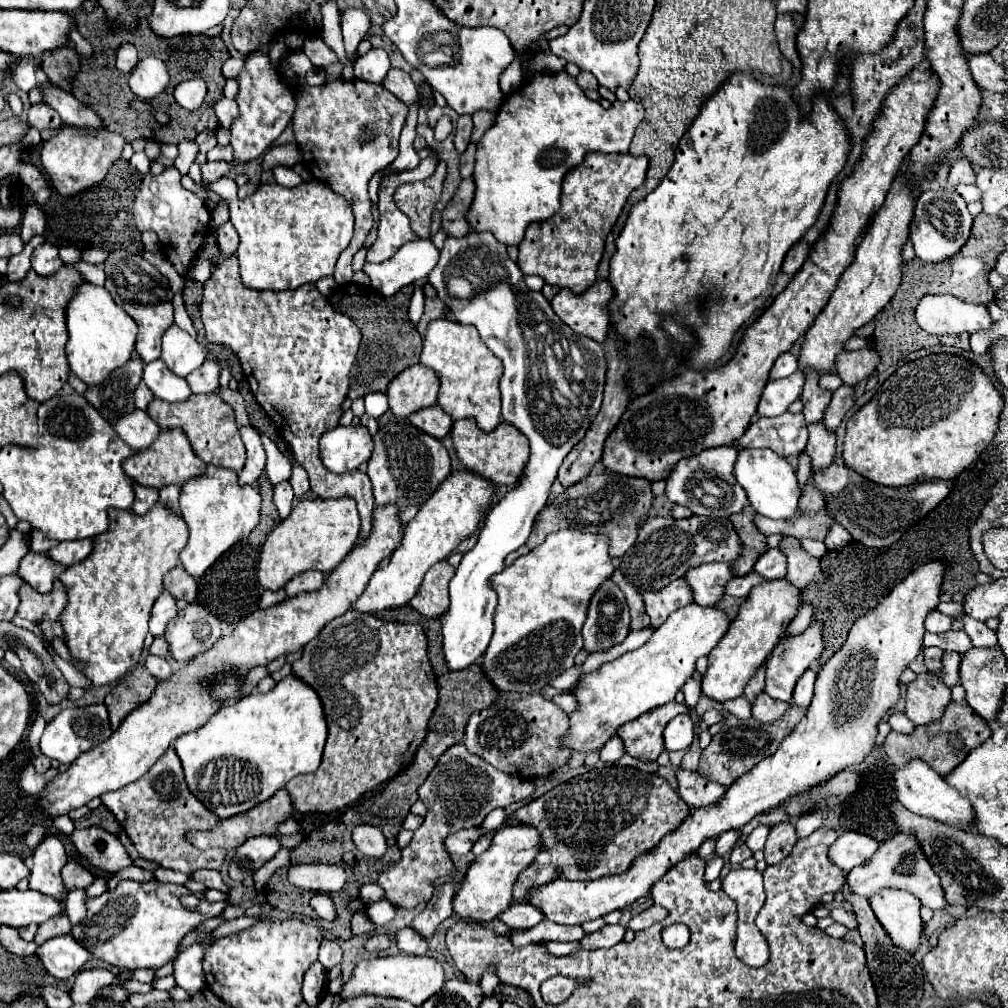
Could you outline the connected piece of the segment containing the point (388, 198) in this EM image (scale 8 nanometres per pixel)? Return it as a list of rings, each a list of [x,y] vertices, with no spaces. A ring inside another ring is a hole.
[[[424,158],[420,166],[416,166],[414,170],[404,170],[386,176],[386,180],[380,186],[380,200],[378,200],[378,208],[380,208],[378,238],[370,246],[366,262],[386,262],[396,254],[396,250],[402,244],[416,238],[414,232],[410,232],[408,216],[404,212],[398,212],[398,206],[394,204],[394,192],[400,184],[430,178],[434,170],[436,170],[436,162],[432,158]]]

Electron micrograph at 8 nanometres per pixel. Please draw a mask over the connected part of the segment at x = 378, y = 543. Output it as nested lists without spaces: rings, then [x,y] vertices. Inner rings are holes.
[[[378,506],[374,510],[374,524],[370,536],[364,540],[364,544],[356,546],[344,558],[344,562],[340,562],[328,574],[320,590],[300,594],[296,598],[288,598],[268,610],[256,610],[246,620],[242,620],[232,630],[232,634],[222,636],[208,652],[192,660],[182,670],[174,672],[170,680],[160,682],[150,702],[130,712],[126,720],[120,724],[120,728],[106,742],[80,754],[70,764],[68,770],[58,772],[44,786],[44,790],[36,798],[36,810],[50,818],[56,818],[88,804],[92,798],[98,798],[110,790],[118,790],[138,780],[154,766],[154,762],[170,748],[170,744],[178,736],[200,728],[222,706],[222,702],[210,698],[208,694],[210,680],[218,672],[222,670],[248,672],[254,666],[260,664],[266,666],[270,660],[282,654],[290,654],[304,648],[314,636],[318,636],[318,632],[324,628],[326,622],[350,610],[352,602],[356,602],[358,596],[364,592],[368,578],[374,574],[378,564],[384,560],[384,556],[388,556],[398,548],[404,532],[400,528],[398,514],[400,510],[394,506]]]

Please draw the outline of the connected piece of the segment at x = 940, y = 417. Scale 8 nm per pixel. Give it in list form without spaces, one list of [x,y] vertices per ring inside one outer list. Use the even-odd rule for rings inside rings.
[[[932,354],[932,356],[926,356],[926,358],[920,358],[920,360],[914,360],[914,362],[908,362],[904,364],[902,368],[898,368],[882,386],[880,390],[876,392],[876,396],[866,404],[862,406],[852,418],[850,422],[846,424],[846,438],[844,438],[844,464],[862,474],[864,478],[876,482],[876,484],[882,484],[882,486],[910,486],[914,482],[926,482],[926,480],[954,480],[966,466],[970,466],[978,456],[980,452],[990,444],[990,440],[994,438],[996,430],[998,430],[998,420],[1000,420],[1000,414],[1004,410],[1004,400],[1000,396],[1000,392],[992,386],[992,382],[984,376],[984,372],[974,364],[974,362],[968,362],[960,356],[954,356],[954,354]]]

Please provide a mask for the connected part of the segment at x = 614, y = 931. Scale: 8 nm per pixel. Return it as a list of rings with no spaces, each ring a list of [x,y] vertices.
[[[620,924],[614,926],[604,926],[602,930],[598,930],[596,934],[588,934],[578,942],[580,950],[596,950],[596,948],[612,948],[614,944],[622,942],[624,938],[624,928]]]

